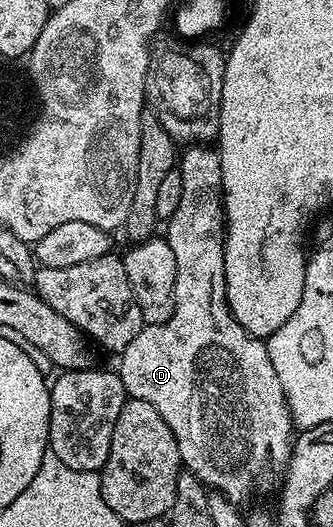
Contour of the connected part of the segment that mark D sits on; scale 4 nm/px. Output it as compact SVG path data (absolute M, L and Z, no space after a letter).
M187 146L182 149L177 160L177 171L181 174L181 202L177 205L177 210L173 213L173 218L166 221L165 239L173 249L173 254L177 258L177 286L175 287L175 305L173 314L169 322L164 324L149 324L142 328L125 346L125 350L118 357L119 365L117 371L121 382L125 386L128 397L133 400L144 400L165 418L165 426L173 430L173 438L177 438L177 450L182 467L186 471L192 472L204 486L211 492L220 492L226 500L231 500L234 504L242 505L243 500L247 500L255 492L255 487L266 478L267 472L274 468L282 469L291 458L291 445L293 443L293 421L291 411L287 405L285 394L281 390L281 381L277 379L277 370L273 370L273 362L269 362L269 350L266 343L260 337L249 334L227 305L227 295L225 294L225 250L223 249L223 238L225 235L225 217L223 214L223 179L221 178L221 158L218 151L211 146Z

